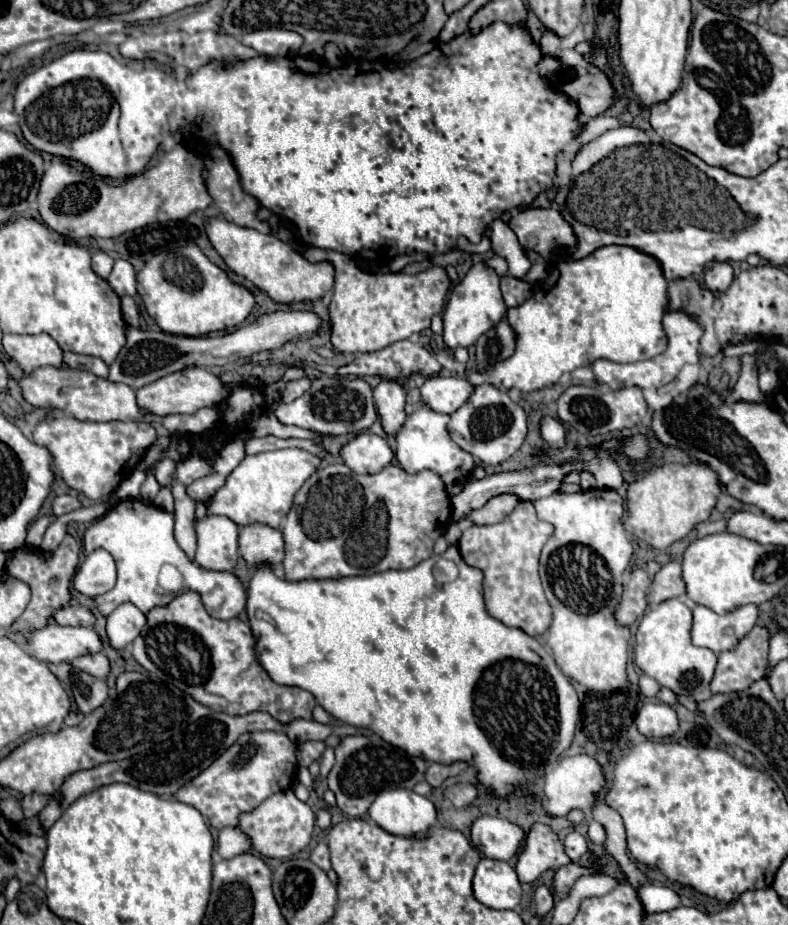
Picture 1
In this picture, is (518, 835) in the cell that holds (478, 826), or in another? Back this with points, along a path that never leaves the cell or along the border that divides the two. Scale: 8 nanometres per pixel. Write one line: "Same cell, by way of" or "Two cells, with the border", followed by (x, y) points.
Same cell, by way of (498, 829)

